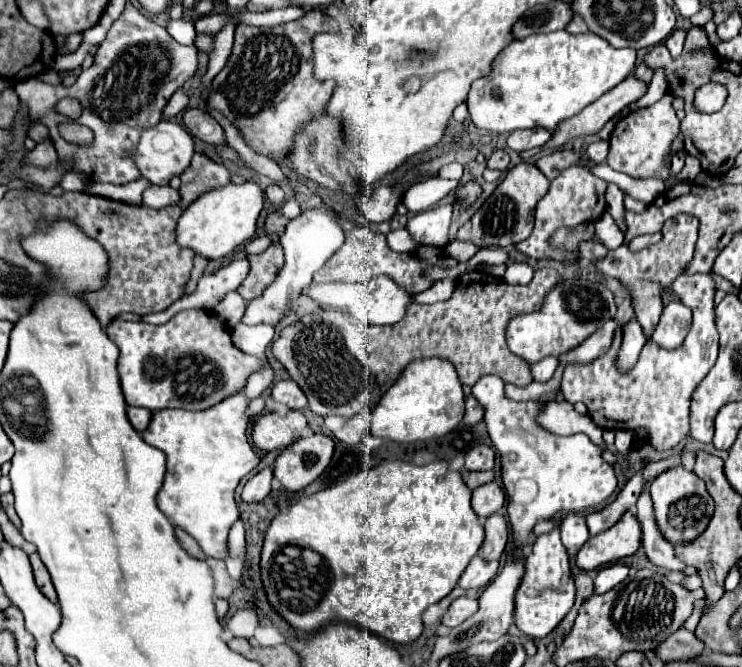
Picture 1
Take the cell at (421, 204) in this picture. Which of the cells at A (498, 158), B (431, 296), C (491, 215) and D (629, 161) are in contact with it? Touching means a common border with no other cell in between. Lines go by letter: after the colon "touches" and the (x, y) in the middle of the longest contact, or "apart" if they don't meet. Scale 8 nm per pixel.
A: apart
B: apart
C: apart
D: apart

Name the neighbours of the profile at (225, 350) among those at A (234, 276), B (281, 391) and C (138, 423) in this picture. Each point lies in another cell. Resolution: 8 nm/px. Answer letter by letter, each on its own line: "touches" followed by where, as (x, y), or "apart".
A: touches (175, 313)
B: apart
C: touches (142, 407)

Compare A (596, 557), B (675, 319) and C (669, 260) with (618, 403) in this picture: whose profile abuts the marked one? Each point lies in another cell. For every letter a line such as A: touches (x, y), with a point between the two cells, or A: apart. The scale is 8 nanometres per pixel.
A: apart
B: touches (686, 334)
C: touches (677, 277)

